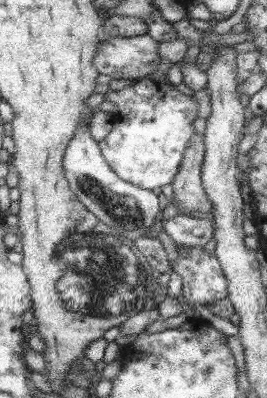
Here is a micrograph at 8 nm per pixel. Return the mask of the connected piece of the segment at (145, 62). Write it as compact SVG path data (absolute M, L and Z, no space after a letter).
M147 33L135 37L106 37L97 42L93 67L111 79L135 80L151 73L159 61L157 42Z

